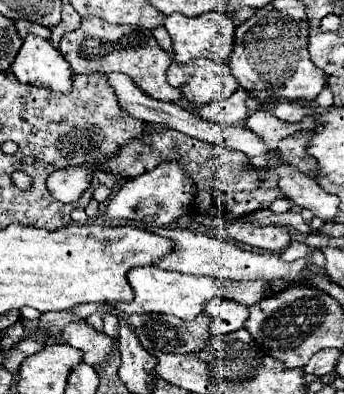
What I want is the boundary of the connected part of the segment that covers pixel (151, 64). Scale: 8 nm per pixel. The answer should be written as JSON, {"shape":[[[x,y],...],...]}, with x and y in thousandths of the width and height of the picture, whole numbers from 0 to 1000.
{"shape":[[[247,46],[218,81],[195,81],[172,112],[177,137],[206,162],[218,188],[317,188],[358,183],[392,203],[392,213],[433,244],[480,259],[515,259],[526,234],[485,208],[485,173],[497,142],[456,112],[439,76],[387,71],[387,66],[323,66],[288,46]]]}

